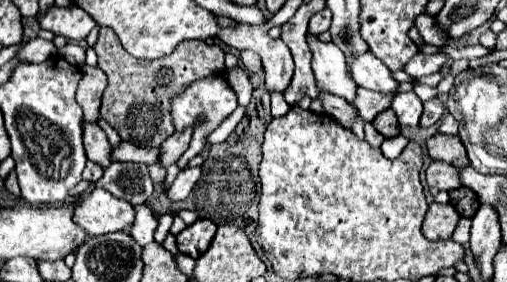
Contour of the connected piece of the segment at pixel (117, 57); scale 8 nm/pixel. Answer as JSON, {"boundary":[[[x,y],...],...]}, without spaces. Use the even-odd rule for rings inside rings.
{"boundary":[[[101,28],[99,32],[99,38],[93,46],[93,50],[97,52],[99,56],[99,68],[107,74],[109,78],[109,84],[105,88],[105,94],[103,94],[103,104],[101,104],[101,116],[117,130],[117,134],[121,136],[121,140],[127,140],[135,146],[161,146],[165,138],[169,138],[175,128],[173,128],[173,122],[171,122],[171,100],[181,94],[191,82],[207,76],[207,74],[213,74],[213,72],[223,72],[225,70],[225,52],[221,46],[217,44],[207,44],[203,40],[183,40],[169,56],[163,56],[163,58],[157,58],[157,60],[139,60],[135,56],[131,56],[127,50],[123,50],[117,34],[113,34],[111,28]]]}

